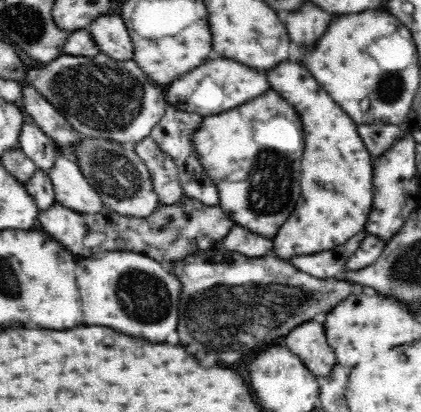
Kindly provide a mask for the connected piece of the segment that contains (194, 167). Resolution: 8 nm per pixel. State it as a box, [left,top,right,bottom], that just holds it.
[151,104,219,205]

